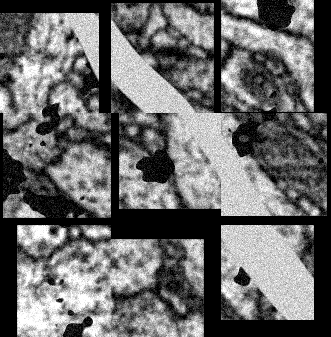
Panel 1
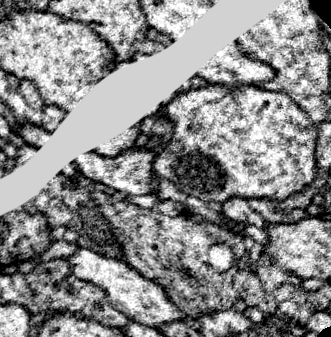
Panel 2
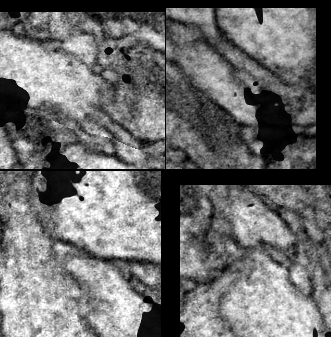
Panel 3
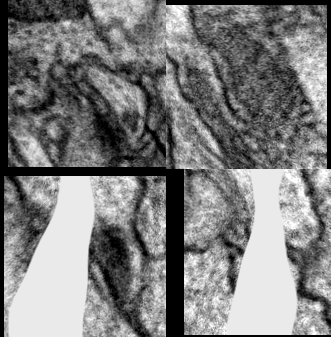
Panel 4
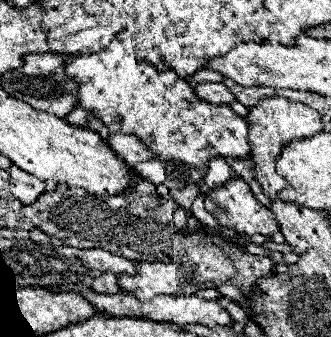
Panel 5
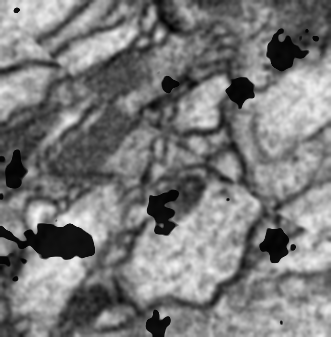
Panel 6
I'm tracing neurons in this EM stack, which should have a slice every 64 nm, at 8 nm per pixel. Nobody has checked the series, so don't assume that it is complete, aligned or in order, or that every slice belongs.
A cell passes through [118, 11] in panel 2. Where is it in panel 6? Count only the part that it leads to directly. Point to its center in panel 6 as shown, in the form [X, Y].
[281, 179]

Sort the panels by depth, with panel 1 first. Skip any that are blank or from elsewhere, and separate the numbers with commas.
1, 4, 5, 6, 3, 2

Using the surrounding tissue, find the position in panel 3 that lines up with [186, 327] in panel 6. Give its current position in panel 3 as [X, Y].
[33, 219]

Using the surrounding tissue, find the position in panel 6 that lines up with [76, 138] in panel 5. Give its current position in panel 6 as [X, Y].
[109, 236]

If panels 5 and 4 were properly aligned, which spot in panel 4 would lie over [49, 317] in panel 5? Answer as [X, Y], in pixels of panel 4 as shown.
[185, 153]

